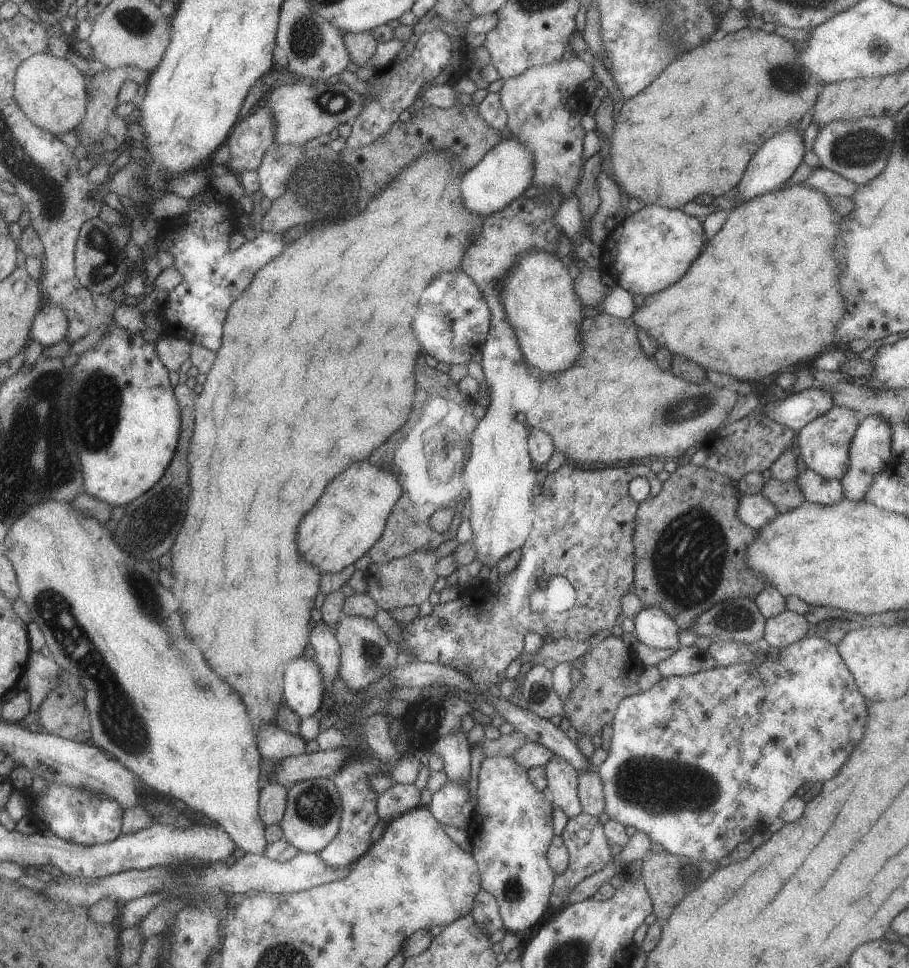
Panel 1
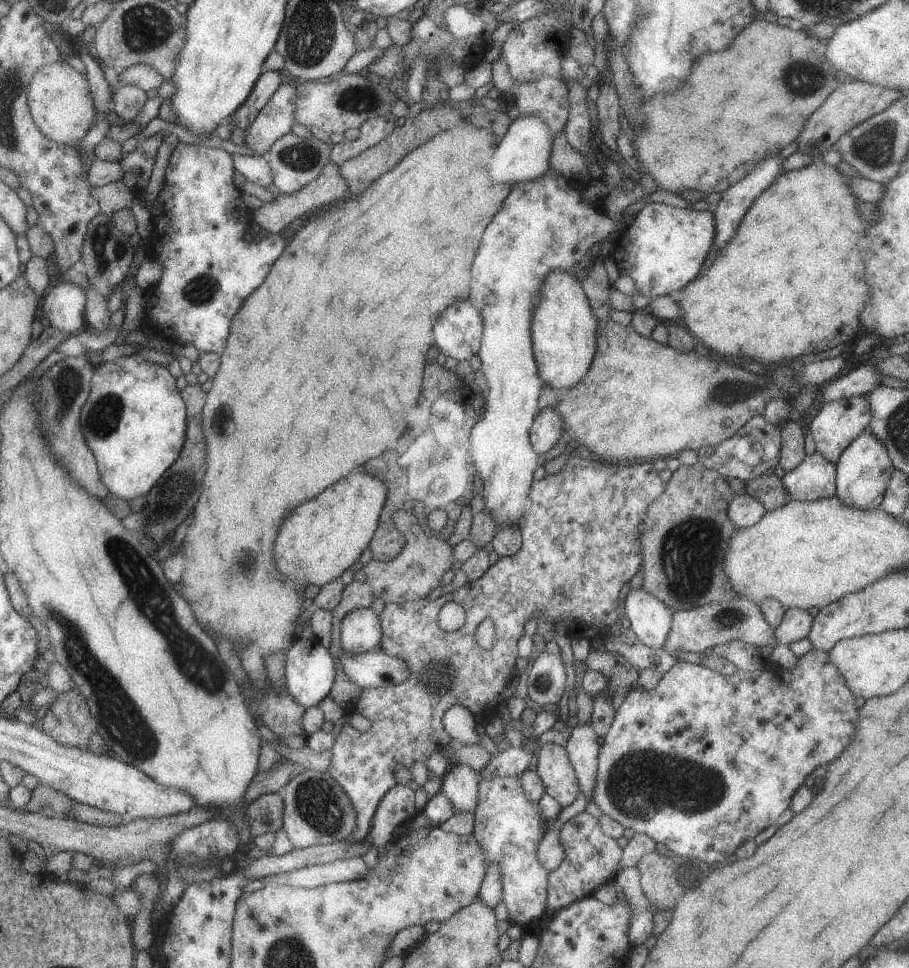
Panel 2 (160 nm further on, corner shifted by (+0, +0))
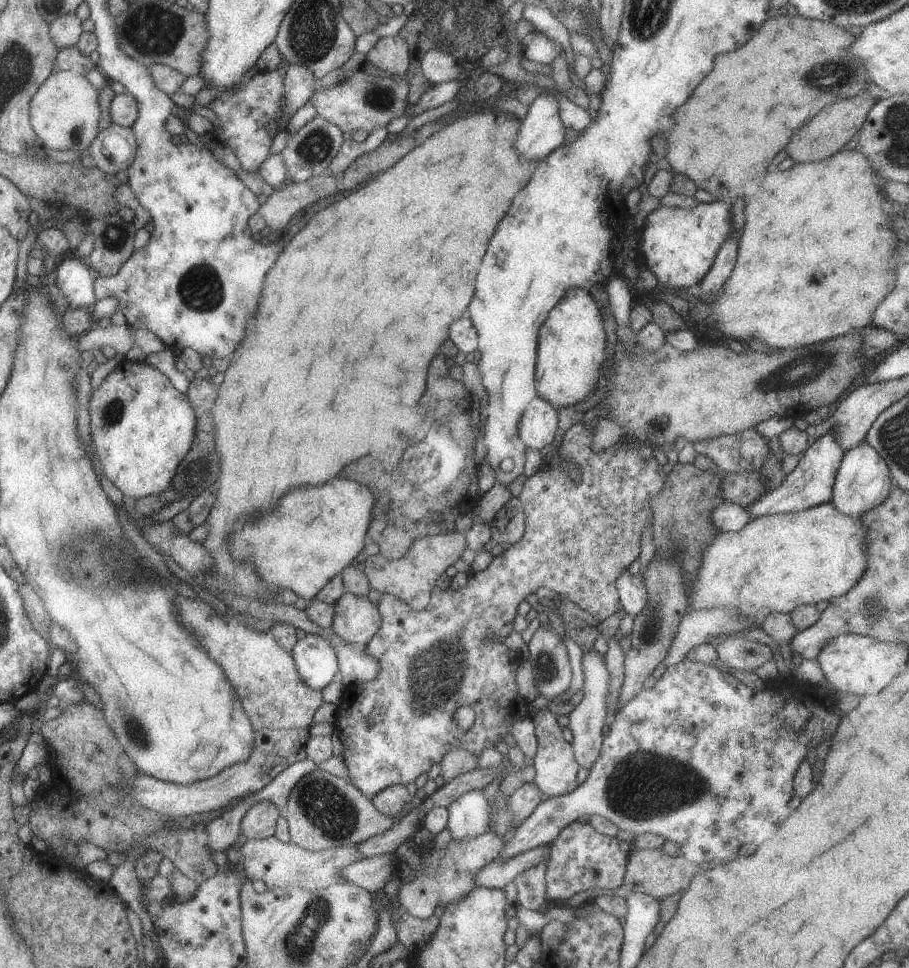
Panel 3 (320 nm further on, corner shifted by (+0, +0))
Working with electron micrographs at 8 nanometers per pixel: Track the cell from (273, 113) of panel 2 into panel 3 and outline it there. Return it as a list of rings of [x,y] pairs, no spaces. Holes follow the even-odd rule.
[[[300,64],[289,65],[284,70],[284,110],[278,123],[278,130],[286,129],[289,117],[304,103],[310,100],[317,88],[316,76]]]

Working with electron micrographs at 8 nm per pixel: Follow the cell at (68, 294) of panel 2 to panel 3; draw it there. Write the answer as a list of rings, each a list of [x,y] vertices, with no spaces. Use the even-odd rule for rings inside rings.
[[[74,257],[57,261],[52,276],[49,280],[62,290],[69,300],[68,307],[90,306],[97,301],[94,295],[96,272],[90,268],[87,260]]]

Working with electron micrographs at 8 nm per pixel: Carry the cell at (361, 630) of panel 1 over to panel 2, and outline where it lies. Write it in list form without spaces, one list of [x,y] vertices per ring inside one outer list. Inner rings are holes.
[[[371,607],[353,609],[341,617],[339,624],[341,651],[378,650],[382,630],[380,618]]]

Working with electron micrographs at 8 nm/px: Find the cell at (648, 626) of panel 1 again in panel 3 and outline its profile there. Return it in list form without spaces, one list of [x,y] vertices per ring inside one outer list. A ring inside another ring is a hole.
[[[627,570],[615,579],[619,604],[625,613],[638,615],[646,605],[646,588],[639,574],[632,575]]]

